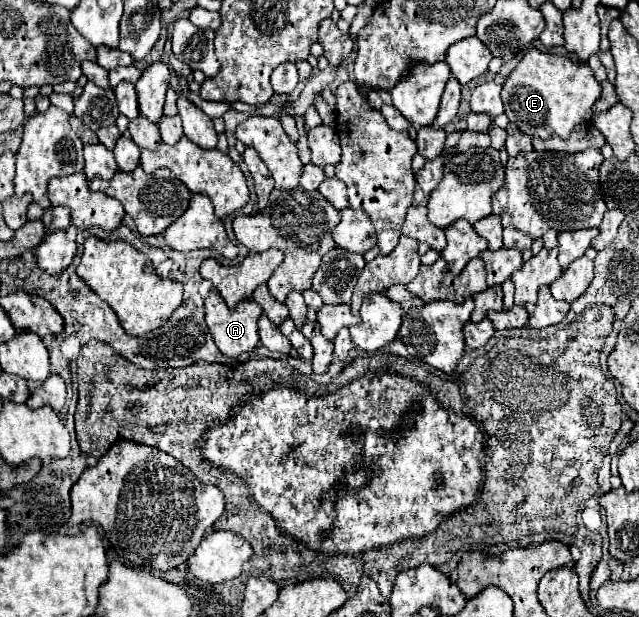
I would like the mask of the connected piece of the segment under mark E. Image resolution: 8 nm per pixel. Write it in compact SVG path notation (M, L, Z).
M532 47L520 59L516 69L506 77L506 81L502 85L502 101L504 101L506 117L520 131L524 131L524 133L528 133L532 137L540 137L540 139L548 139L552 135L568 137L576 125L592 119L592 105L600 97L600 91L602 91L600 83L594 79L594 71L590 69L588 63L580 65L578 61L572 61L568 57L548 55L548 53L542 53L542 51Z

